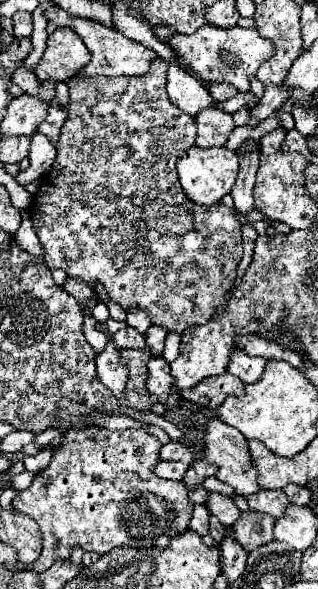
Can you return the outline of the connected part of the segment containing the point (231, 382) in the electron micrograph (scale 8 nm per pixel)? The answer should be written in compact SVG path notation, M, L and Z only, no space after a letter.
M225 372L221 376L203 378L197 386L193 386L189 390L181 390L181 396L185 400L191 400L201 406L209 406L209 408L217 408L223 402L223 398L227 398L229 394L233 394L233 396L245 394L245 384L241 382L241 378L237 378L229 372Z

